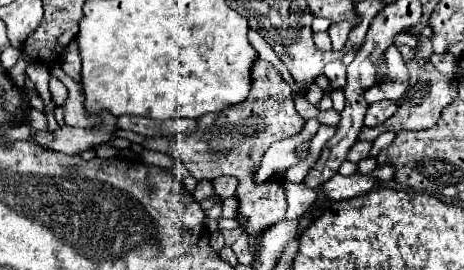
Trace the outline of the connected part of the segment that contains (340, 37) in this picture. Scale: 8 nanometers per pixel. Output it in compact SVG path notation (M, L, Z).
M337 22L329 26L329 36L333 40L333 50L343 50L347 44L347 36L351 32L351 26L347 26L347 22Z

